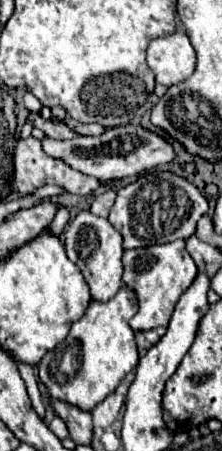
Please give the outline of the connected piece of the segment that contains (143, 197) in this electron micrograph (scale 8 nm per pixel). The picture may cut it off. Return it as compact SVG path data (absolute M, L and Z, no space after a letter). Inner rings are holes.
M148 171L118 191L108 219L122 233L124 249L138 249L192 237L198 219L206 211L206 197L188 179L172 171Z

